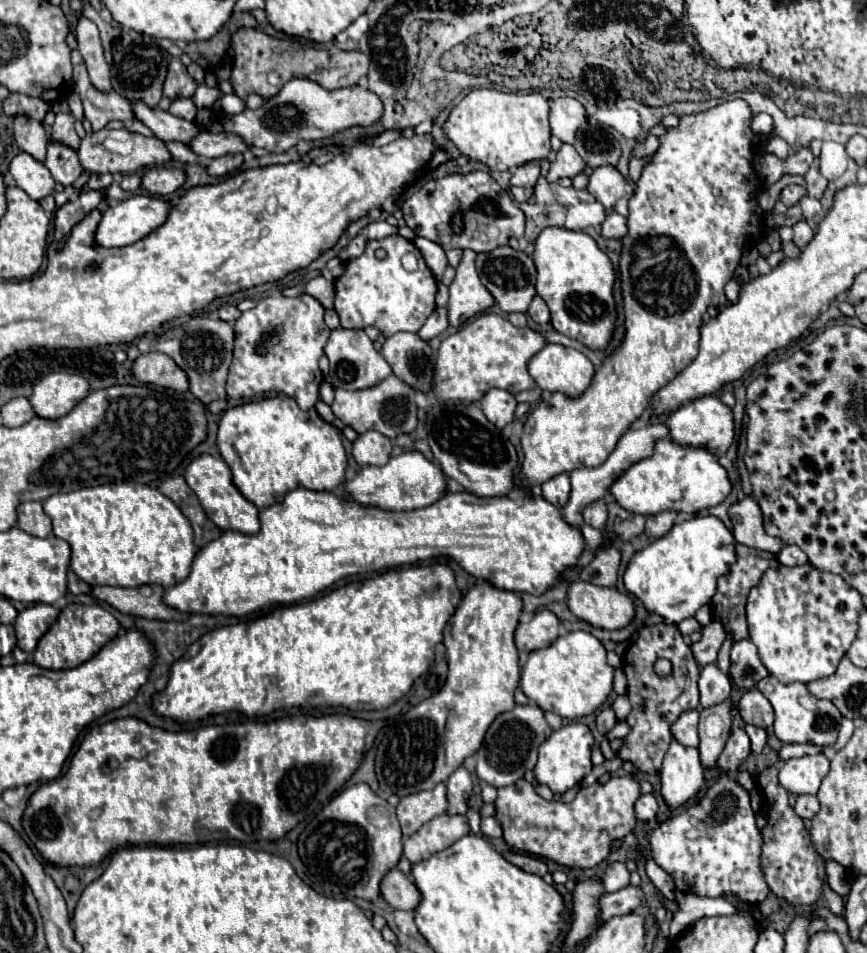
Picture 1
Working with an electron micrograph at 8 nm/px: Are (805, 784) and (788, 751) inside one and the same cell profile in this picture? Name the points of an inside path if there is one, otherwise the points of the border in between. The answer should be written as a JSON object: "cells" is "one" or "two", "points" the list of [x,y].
{"cells":"two","points":[[780,762],[790,760],[791,758],[798,758],[808,755],[817,755],[820,753],[825,753]]}

